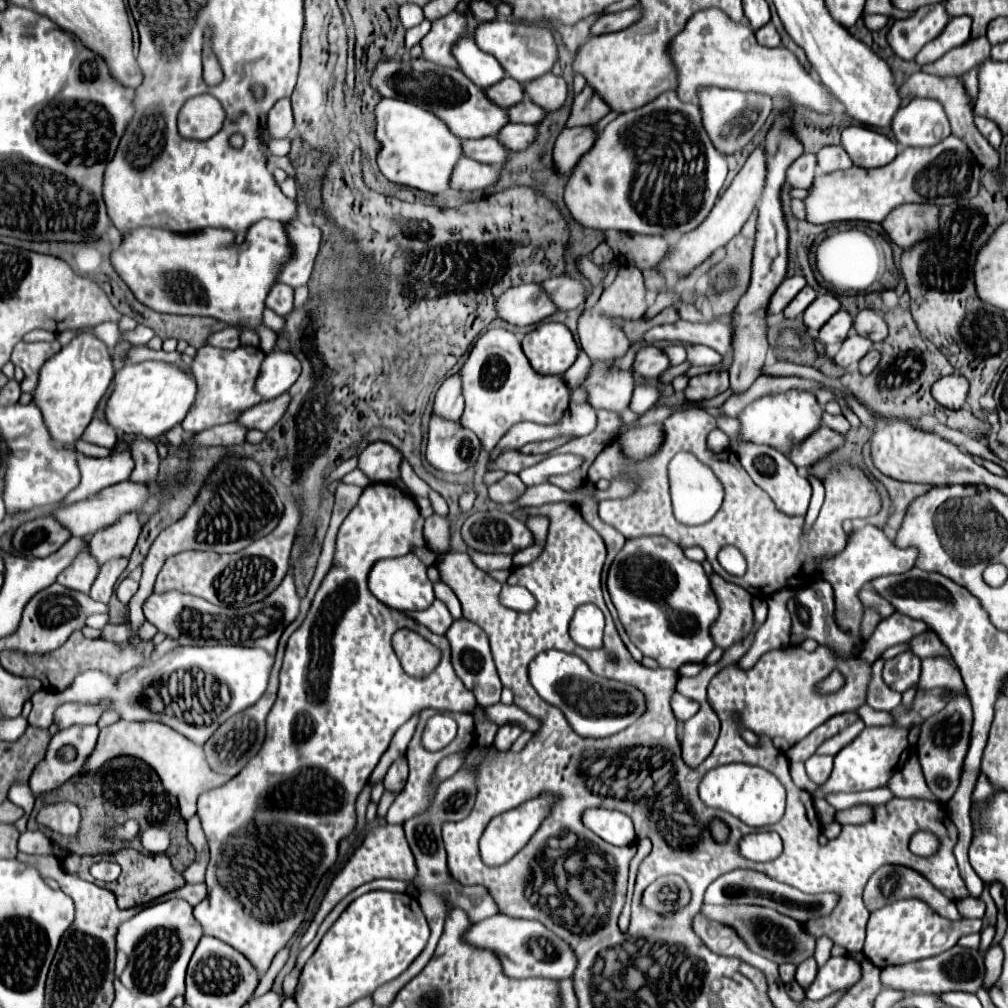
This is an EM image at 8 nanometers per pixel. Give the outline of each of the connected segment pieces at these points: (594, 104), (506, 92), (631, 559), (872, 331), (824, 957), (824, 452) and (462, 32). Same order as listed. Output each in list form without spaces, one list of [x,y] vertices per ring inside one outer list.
[[[588,86],[574,98],[572,102],[572,110],[568,116],[568,124],[566,128],[572,126],[590,126],[594,122],[598,122],[602,116],[606,116],[610,112],[610,108],[606,106],[606,102],[602,98],[598,98]]]
[[[510,76],[500,80],[500,84],[496,84],[492,88],[486,88],[484,92],[488,92],[488,96],[492,96],[492,100],[496,100],[496,104],[502,104],[504,108],[514,106],[514,104],[518,104],[524,98],[522,84],[512,80]]]
[[[644,536],[626,540],[622,552],[610,566],[608,592],[630,640],[644,656],[654,658],[660,668],[678,670],[686,662],[702,662],[714,648],[710,638],[710,624],[718,618],[718,602],[710,588],[708,576],[698,562],[688,560],[682,548],[666,536]]]
[[[862,310],[854,318],[854,332],[872,342],[882,342],[888,336],[888,326],[884,324],[884,316],[880,312]]]
[[[818,938],[818,942],[816,942],[816,954],[814,954],[814,958],[816,958],[816,962],[818,962],[818,966],[824,966],[826,962],[828,962],[828,958],[830,958],[830,950],[832,950],[832,940],[820,940]]]
[[[822,426],[792,450],[790,460],[794,462],[794,466],[812,468],[818,460],[826,458],[830,452],[838,450],[840,446],[844,446],[844,436]]]
[[[452,10],[444,18],[432,22],[430,32],[422,38],[422,58],[446,68],[458,68],[450,48],[454,40],[466,36],[466,16]]]

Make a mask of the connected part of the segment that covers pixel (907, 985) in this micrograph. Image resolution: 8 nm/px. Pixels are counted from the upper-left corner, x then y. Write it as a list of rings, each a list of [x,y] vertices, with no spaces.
[[[952,946],[948,952],[940,956],[932,956],[928,960],[918,960],[912,964],[888,966],[880,974],[882,988],[902,990],[902,992],[924,992],[924,994],[944,994],[952,990],[976,992],[984,982],[984,956],[978,950],[970,950],[964,946]]]

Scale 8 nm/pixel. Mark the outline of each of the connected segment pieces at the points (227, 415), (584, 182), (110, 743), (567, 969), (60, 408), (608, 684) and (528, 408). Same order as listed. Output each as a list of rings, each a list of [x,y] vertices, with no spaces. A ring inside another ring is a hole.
[[[240,345],[234,350],[224,350],[216,346],[200,348],[192,364],[192,372],[196,382],[200,384],[200,392],[196,392],[196,404],[192,404],[188,416],[182,422],[182,428],[192,432],[202,432],[218,424],[234,422],[242,412],[256,406],[260,398],[256,396],[254,384],[262,360],[264,352],[256,346]]]
[[[668,90],[642,108],[618,114],[618,118],[598,132],[592,148],[578,160],[568,178],[564,204],[582,228],[590,228],[592,222],[620,222],[622,232],[660,234],[668,244],[676,244],[682,234],[700,226],[710,214],[726,174],[728,164],[704,132],[700,108],[692,102],[680,102],[676,92]]]
[[[118,720],[116,724],[110,724],[100,730],[98,742],[90,758],[84,762],[80,774],[84,772],[96,772],[96,768],[102,768],[104,762],[116,758],[116,756],[136,756],[138,760],[146,760],[146,764],[160,776],[162,786],[166,792],[178,798],[180,814],[184,820],[192,818],[196,814],[196,800],[202,792],[212,790],[216,786],[222,786],[228,782],[226,776],[220,776],[210,770],[210,766],[204,760],[202,746],[194,744],[186,736],[178,734],[176,730],[168,728],[166,724],[160,722],[128,722],[128,720]]]
[[[496,914],[488,920],[472,924],[464,932],[464,942],[494,952],[502,964],[502,972],[508,978],[562,980],[562,978],[570,978],[576,968],[576,956],[568,948],[568,944],[562,938],[558,938],[554,932],[548,932],[548,928],[536,920],[520,920],[520,918]]]
[[[80,334],[58,354],[54,354],[40,370],[40,380],[32,402],[40,408],[46,428],[56,442],[74,444],[90,424],[94,410],[106,394],[114,376],[112,354],[104,342],[92,334]]]
[[[548,650],[538,654],[528,666],[528,680],[536,688],[538,696],[560,708],[572,730],[584,738],[606,738],[636,722],[644,708],[634,708],[634,694],[640,694],[634,686],[614,682],[590,672],[584,660],[560,650]]]
[[[488,330],[474,344],[460,374],[466,398],[462,424],[478,434],[486,452],[492,452],[500,438],[518,422],[558,424],[570,404],[564,378],[536,374],[520,348],[520,340],[508,330]]]

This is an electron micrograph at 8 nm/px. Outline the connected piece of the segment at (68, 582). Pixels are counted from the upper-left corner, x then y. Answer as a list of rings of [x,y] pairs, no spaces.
[[[88,544],[84,548],[86,550],[80,552],[80,556],[76,556],[76,560],[72,560],[72,564],[58,576],[58,582],[62,586],[80,592],[90,590],[100,570],[100,564],[96,564],[96,560],[92,560],[92,554],[88,554]]]

